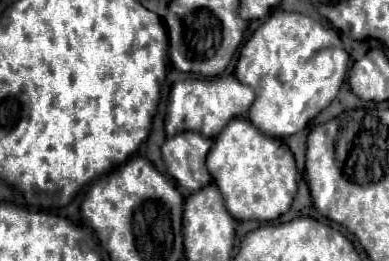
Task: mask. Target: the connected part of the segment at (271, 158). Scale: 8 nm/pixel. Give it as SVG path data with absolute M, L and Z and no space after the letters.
M232 118L214 138L208 152L208 170L220 188L228 212L236 220L276 220L292 206L298 192L296 164L290 148L272 136L264 136L250 120Z

